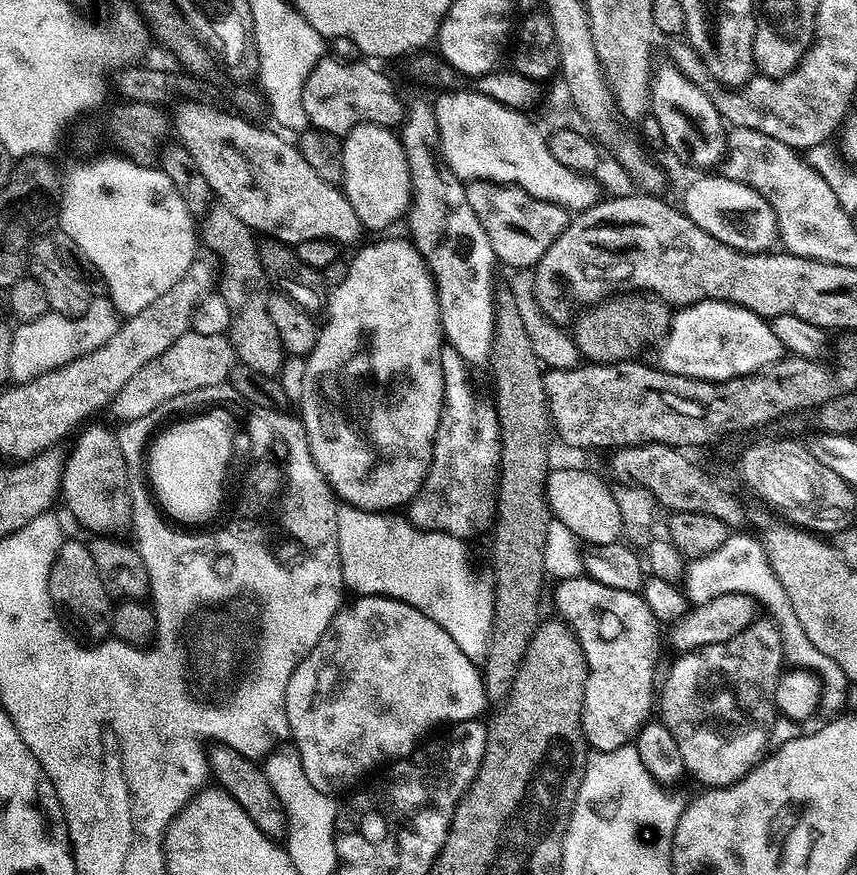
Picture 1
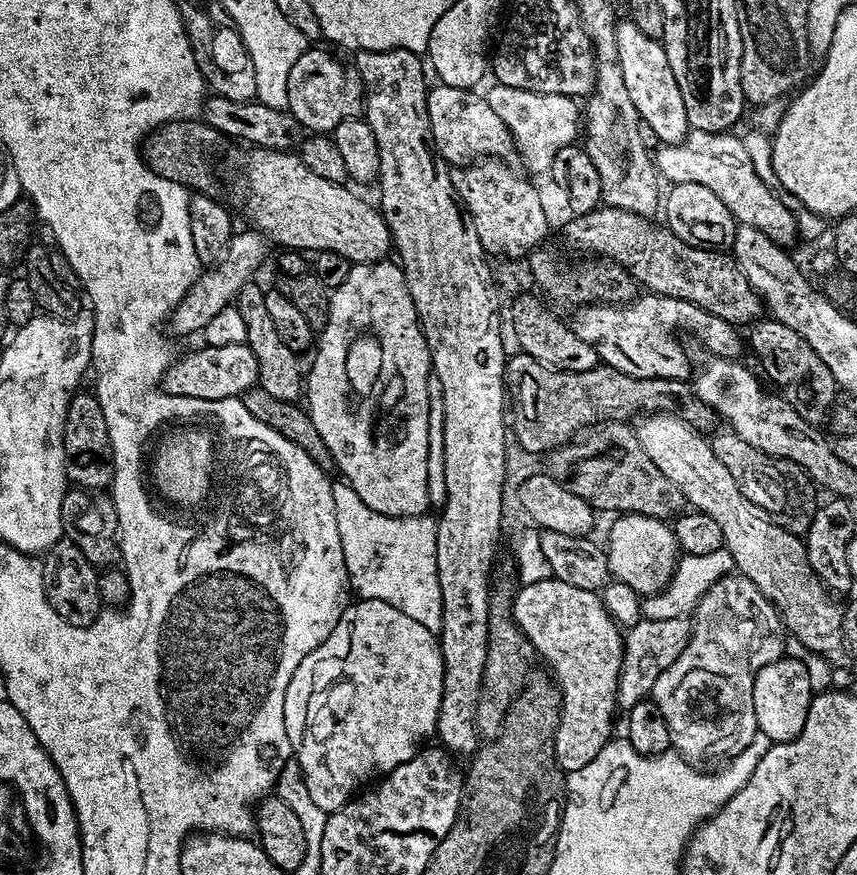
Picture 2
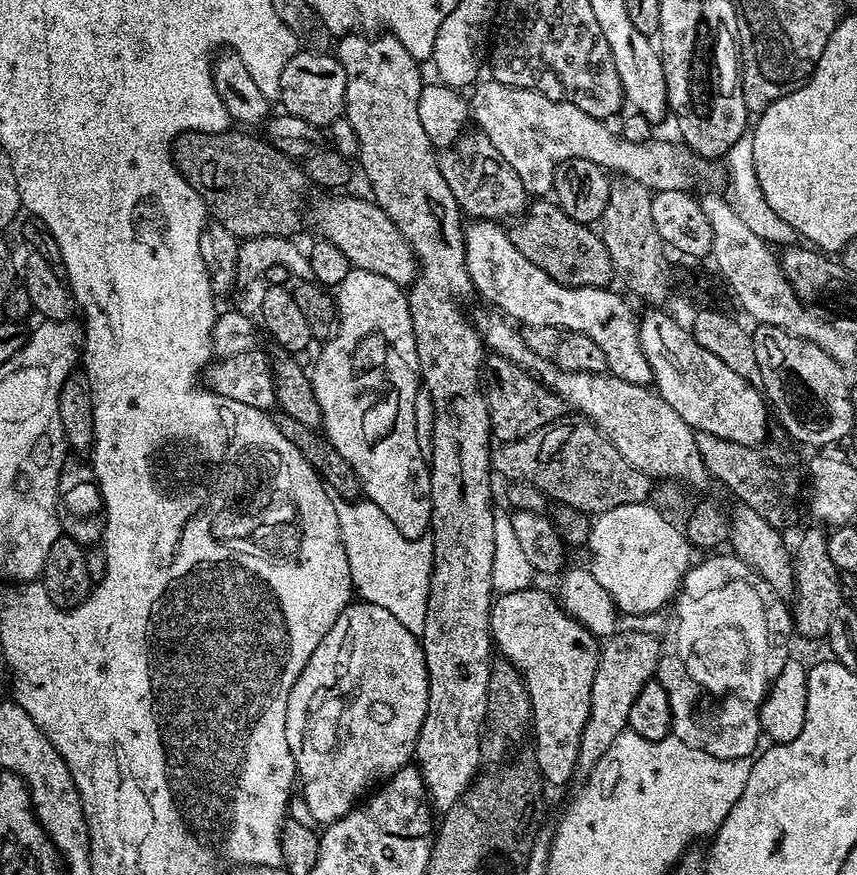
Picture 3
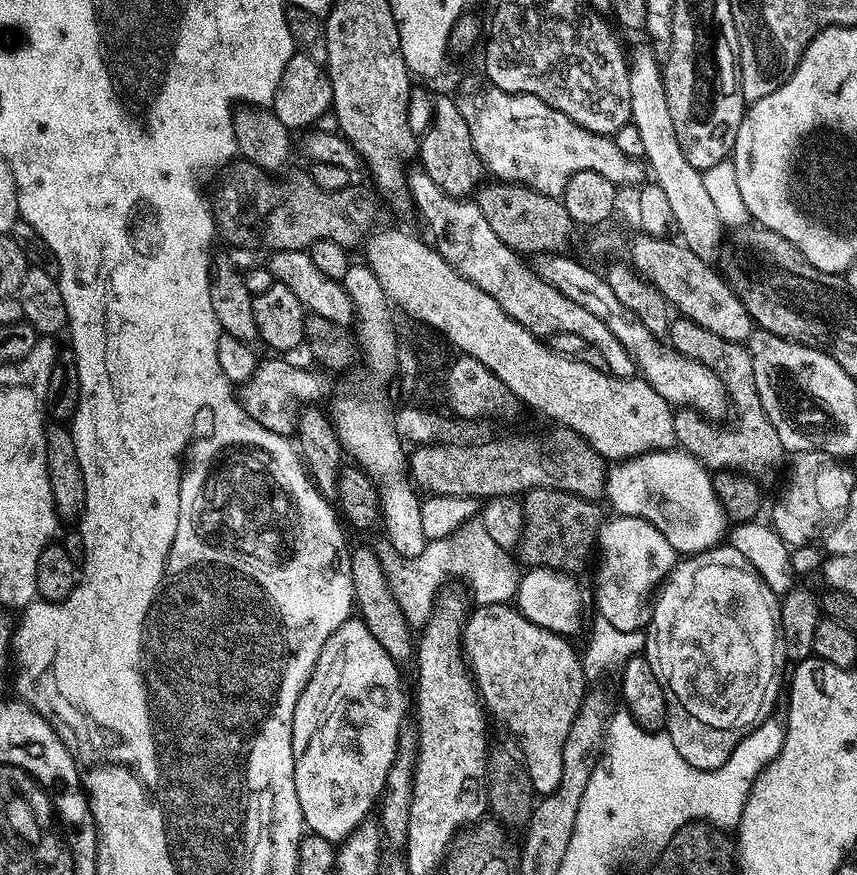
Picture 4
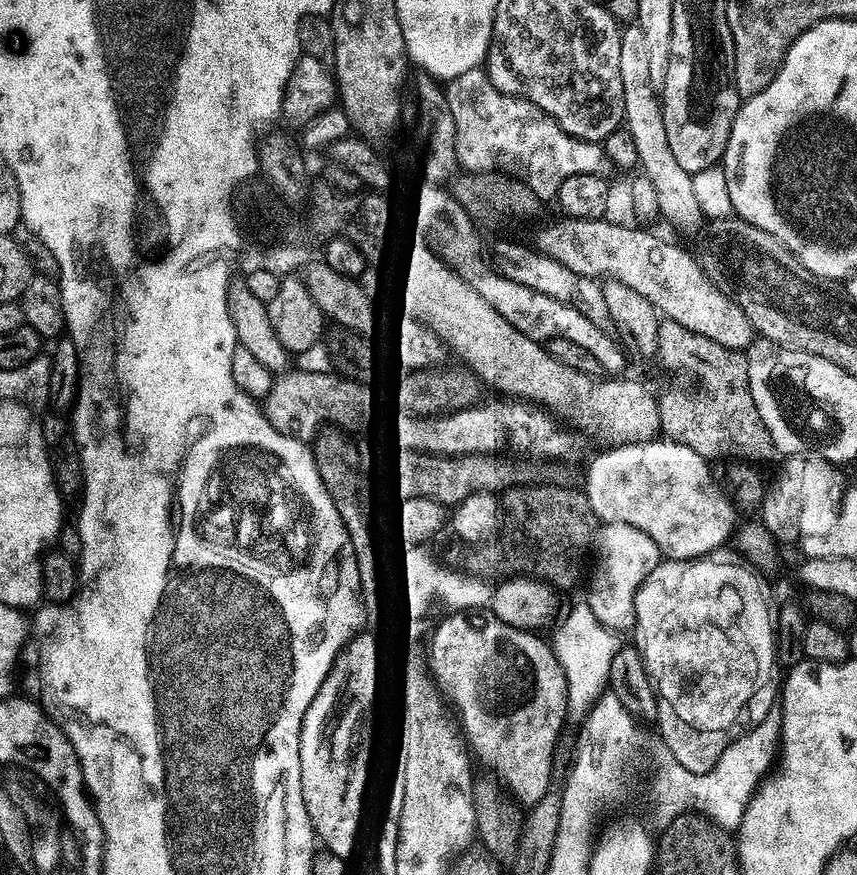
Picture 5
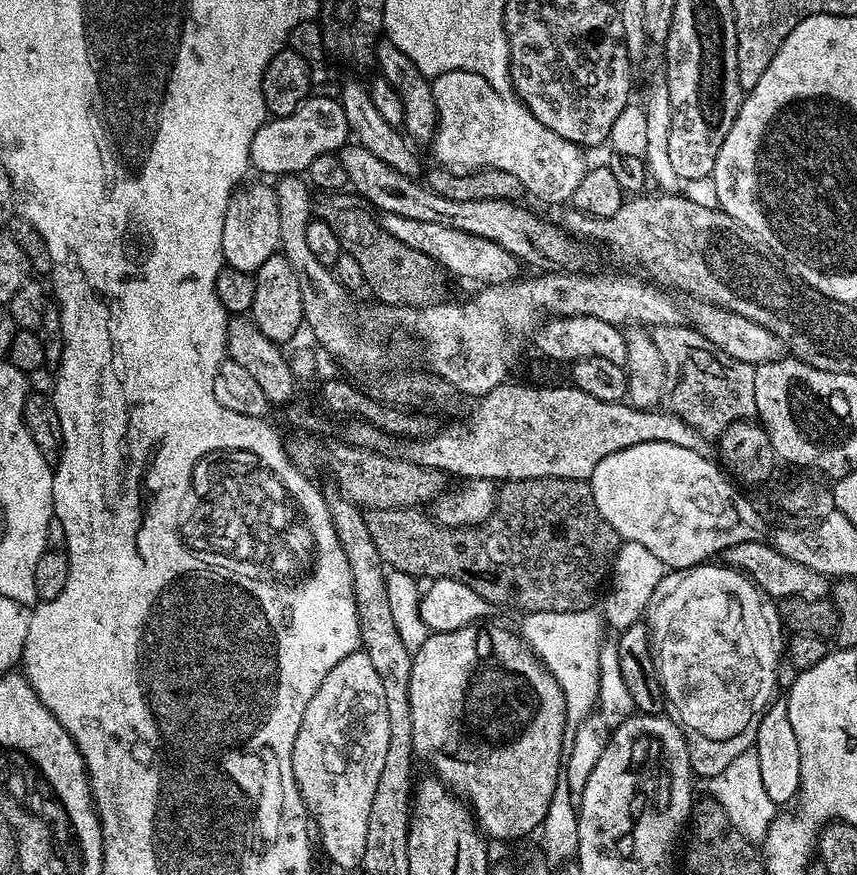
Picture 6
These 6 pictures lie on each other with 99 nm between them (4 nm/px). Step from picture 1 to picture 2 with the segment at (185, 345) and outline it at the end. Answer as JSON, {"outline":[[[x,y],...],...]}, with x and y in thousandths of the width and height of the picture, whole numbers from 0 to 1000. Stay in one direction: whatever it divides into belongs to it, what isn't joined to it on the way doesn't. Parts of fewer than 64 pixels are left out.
{"outline":[[[288,393],[232,397],[217,403],[211,411],[210,408],[202,410],[201,417],[193,423],[189,446],[198,455],[214,455],[216,458],[233,455],[249,459],[266,459],[300,442],[301,409],[296,409]]]}

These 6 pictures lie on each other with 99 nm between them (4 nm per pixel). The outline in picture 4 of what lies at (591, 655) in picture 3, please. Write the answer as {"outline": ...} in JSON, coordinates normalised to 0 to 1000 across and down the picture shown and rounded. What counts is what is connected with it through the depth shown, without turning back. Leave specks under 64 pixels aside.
{"outline":[[[596,689],[552,694],[543,710],[539,735],[566,810],[588,824],[600,840],[607,841],[606,858],[621,890],[621,899],[631,911],[643,910],[656,894],[657,854],[684,792],[684,769],[678,751],[674,745],[672,750],[658,727],[616,710]]]}

